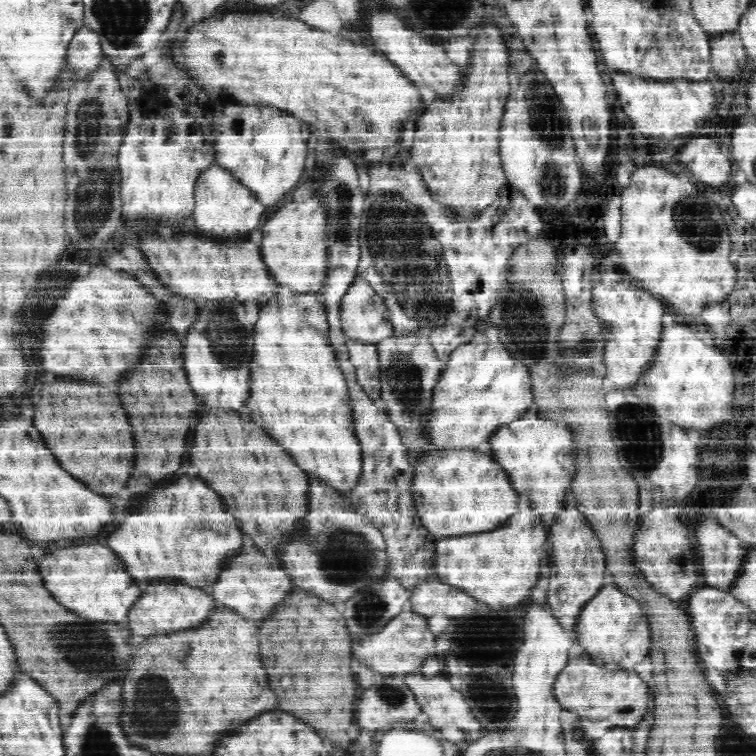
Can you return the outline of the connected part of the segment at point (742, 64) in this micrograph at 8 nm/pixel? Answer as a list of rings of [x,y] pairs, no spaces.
[[[734,31],[711,40],[711,61],[714,72],[728,84],[738,84],[746,68],[746,49],[741,34]]]

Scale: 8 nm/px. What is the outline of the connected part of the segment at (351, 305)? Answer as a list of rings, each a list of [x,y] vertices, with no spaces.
[[[354,276],[340,302],[341,328],[349,339],[376,344],[395,336],[383,296],[364,277]]]

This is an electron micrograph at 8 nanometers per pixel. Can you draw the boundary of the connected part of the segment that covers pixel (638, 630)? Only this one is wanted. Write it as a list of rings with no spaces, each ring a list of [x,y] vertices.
[[[614,583],[606,584],[587,604],[576,639],[581,646],[585,647],[585,654],[593,660],[614,667],[634,669],[646,656],[649,656],[651,633],[651,622],[648,621],[639,599],[624,593],[624,590]]]

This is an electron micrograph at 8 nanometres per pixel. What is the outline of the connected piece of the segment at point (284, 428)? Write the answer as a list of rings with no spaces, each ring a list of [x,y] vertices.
[[[286,288],[280,300],[272,300],[260,312],[256,333],[252,368],[252,400],[248,410],[254,423],[260,424],[281,444],[312,481],[328,485],[348,496],[359,483],[363,471],[363,445],[356,436],[354,409],[350,404],[347,375],[338,364],[338,349],[331,340],[331,325],[327,305],[319,294],[298,294]]]

